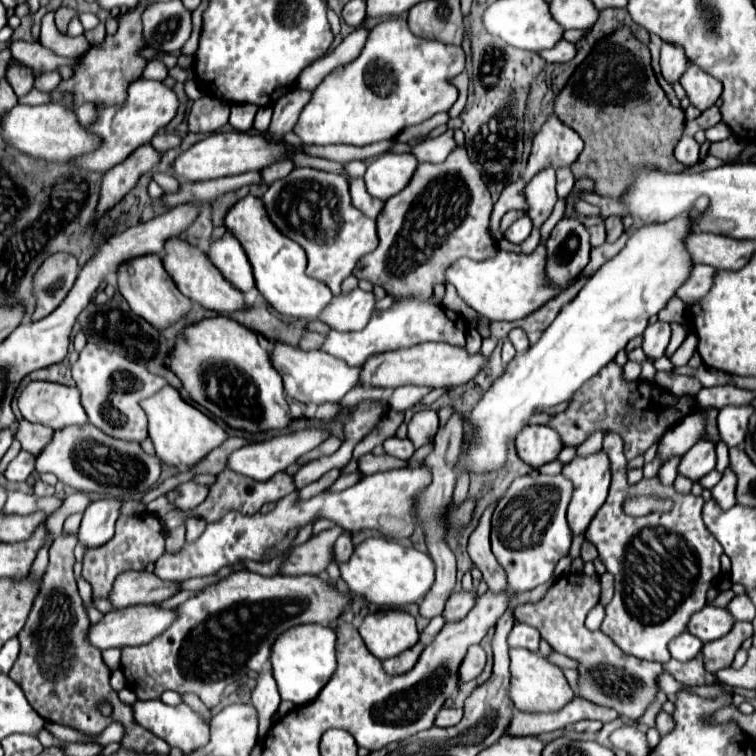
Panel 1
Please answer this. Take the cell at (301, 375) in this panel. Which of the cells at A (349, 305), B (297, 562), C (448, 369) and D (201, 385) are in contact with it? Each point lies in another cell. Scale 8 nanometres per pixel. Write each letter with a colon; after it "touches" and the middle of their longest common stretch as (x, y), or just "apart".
A: apart
B: apart
C: touches (358, 375)
D: touches (278, 373)

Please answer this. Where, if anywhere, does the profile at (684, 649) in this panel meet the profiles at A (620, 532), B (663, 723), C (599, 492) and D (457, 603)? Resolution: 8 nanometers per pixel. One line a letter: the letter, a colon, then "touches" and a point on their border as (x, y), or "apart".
A: touches (669, 643)
B: apart
C: apart
D: apart

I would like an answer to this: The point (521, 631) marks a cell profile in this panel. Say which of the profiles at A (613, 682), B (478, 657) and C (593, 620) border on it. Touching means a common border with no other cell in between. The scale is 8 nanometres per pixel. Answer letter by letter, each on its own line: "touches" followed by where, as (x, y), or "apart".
A: touches (530, 625)
B: apart
C: apart

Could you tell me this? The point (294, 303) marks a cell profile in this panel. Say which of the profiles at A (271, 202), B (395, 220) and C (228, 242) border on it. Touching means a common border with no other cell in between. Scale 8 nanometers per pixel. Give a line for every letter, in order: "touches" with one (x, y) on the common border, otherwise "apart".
A: touches (298, 245)
B: apart
C: touches (245, 254)

